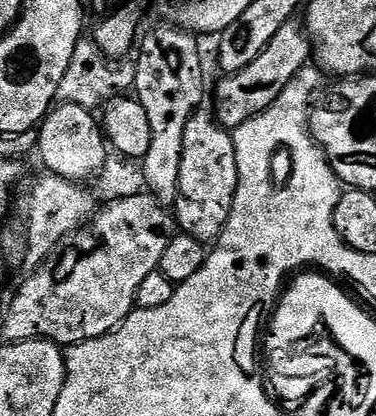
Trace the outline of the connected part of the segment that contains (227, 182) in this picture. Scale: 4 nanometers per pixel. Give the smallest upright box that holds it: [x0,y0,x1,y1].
[172,108,238,244]

